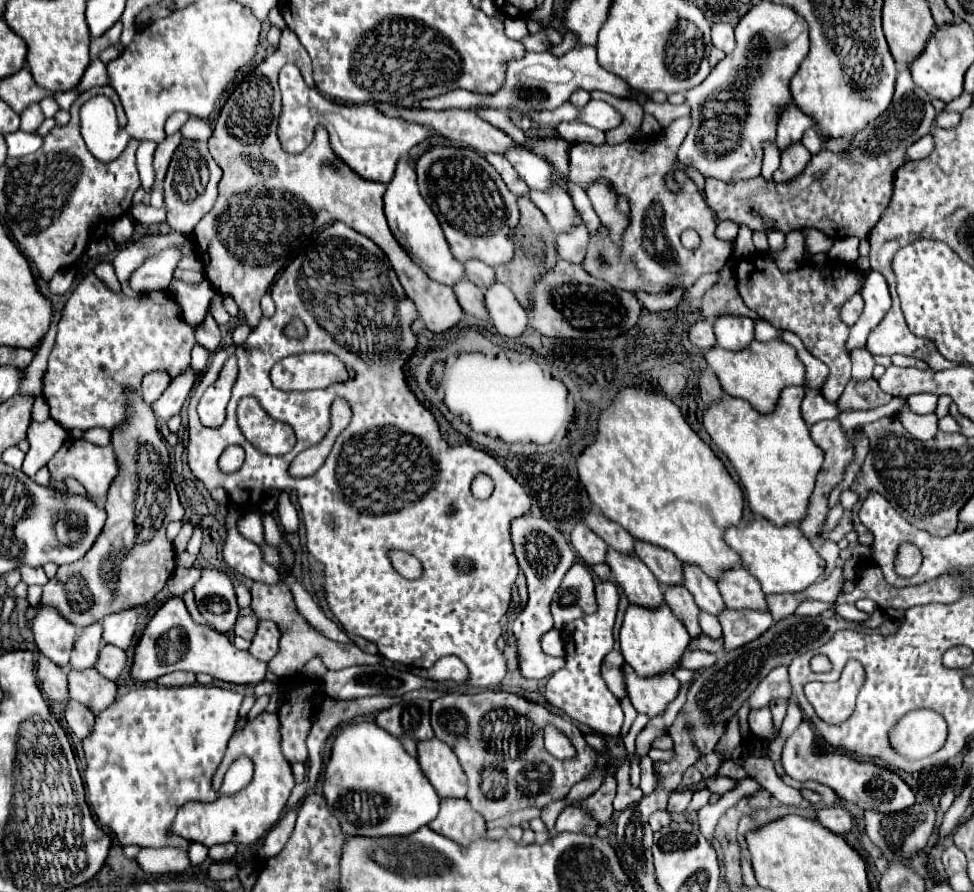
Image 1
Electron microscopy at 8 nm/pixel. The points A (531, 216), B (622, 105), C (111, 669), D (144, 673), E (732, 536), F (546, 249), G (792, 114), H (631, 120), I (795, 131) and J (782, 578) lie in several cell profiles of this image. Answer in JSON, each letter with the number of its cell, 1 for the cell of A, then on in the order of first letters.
{"A":1,"B":2,"C":3,"D":4,"E":5,"F":1,"G":6,"H":2,"I":6,"J":5}

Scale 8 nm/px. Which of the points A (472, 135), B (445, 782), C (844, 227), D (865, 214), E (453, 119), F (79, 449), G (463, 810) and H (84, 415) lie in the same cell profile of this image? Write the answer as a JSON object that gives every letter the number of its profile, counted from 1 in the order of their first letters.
{"A":1,"B":2,"C":3,"D":3,"E":1,"F":4,"G":5,"H":6}

